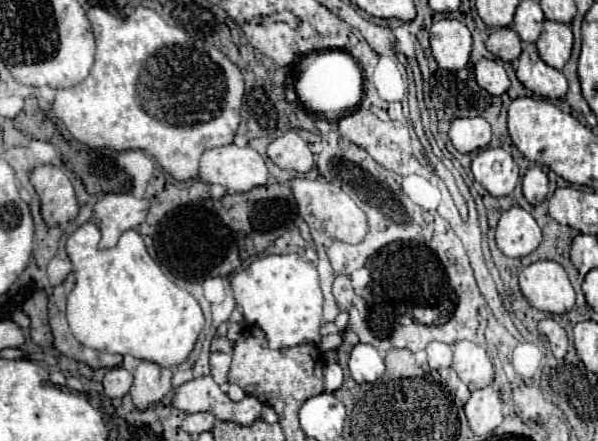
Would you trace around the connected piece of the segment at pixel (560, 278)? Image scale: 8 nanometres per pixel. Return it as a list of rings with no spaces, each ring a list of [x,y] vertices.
[[[536,261],[520,273],[520,289],[528,303],[540,311],[564,315],[574,307],[576,293],[556,261]]]

